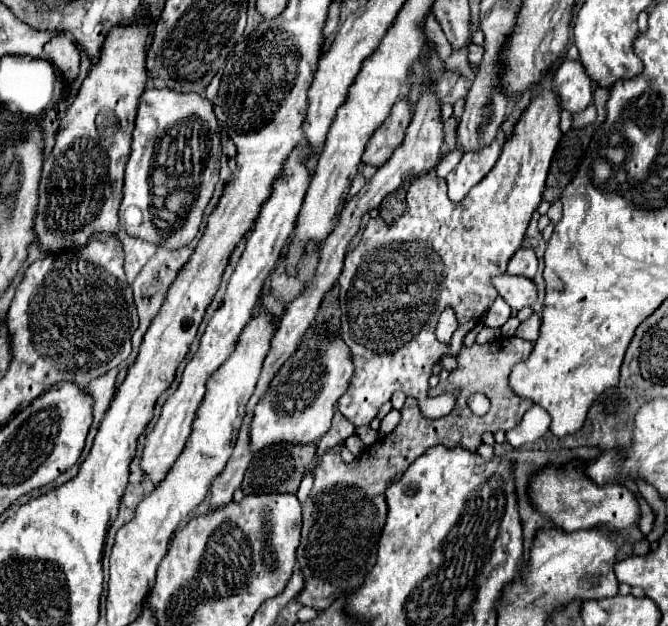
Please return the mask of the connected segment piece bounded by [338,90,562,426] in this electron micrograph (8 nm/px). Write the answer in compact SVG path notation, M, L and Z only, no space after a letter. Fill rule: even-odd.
M542 90L536 98L532 98L530 106L516 122L514 132L506 140L496 166L478 186L474 186L474 190L470 190L470 194L462 202L456 204L448 198L444 178L424 174L416 178L408 188L406 212L392 226L386 226L380 218L370 220L364 228L358 248L346 254L344 268L338 278L342 310L340 336L352 352L354 376L350 378L346 394L342 394L342 398L338 400L338 410L354 426L370 424L378 408L388 402L396 390L402 390L406 396L412 396L416 400L428 398L428 378L436 360L444 354L458 354L464 336L480 322L480 318L496 300L498 292L494 290L492 278L506 272L506 264L522 246L528 222L542 200L550 160L562 136L560 110L562 108L558 94L554 90ZM446 306L452 306L456 310L460 322L448 346L440 344L434 336L438 314Z

